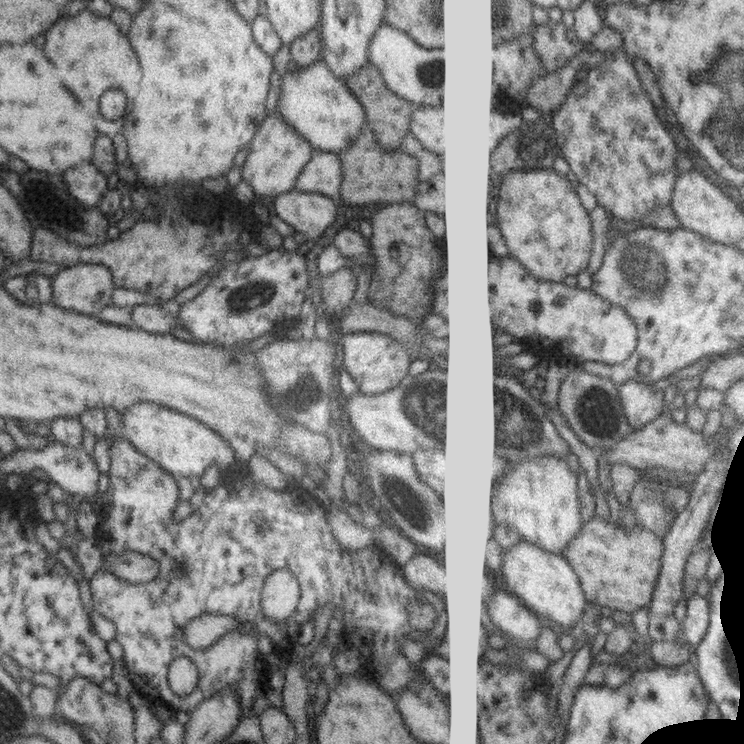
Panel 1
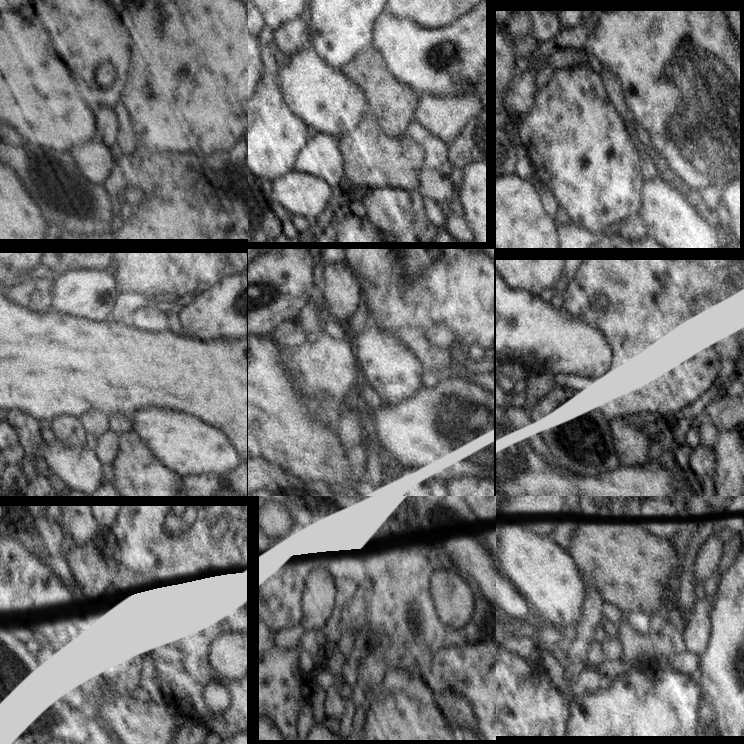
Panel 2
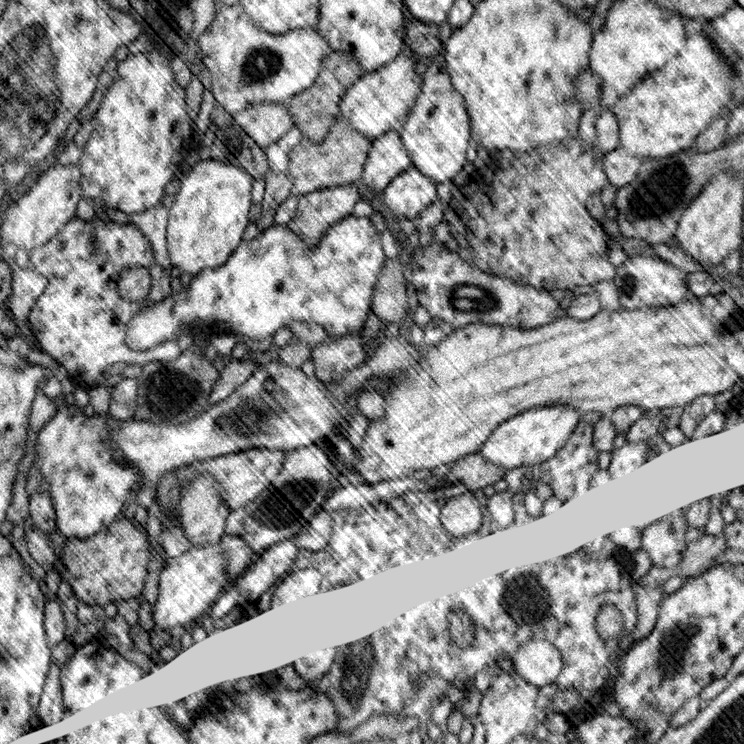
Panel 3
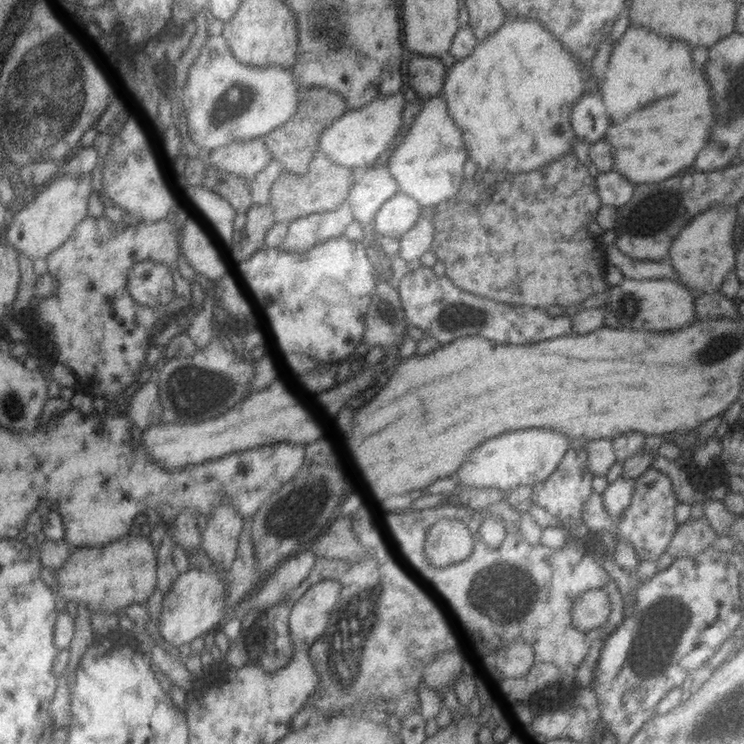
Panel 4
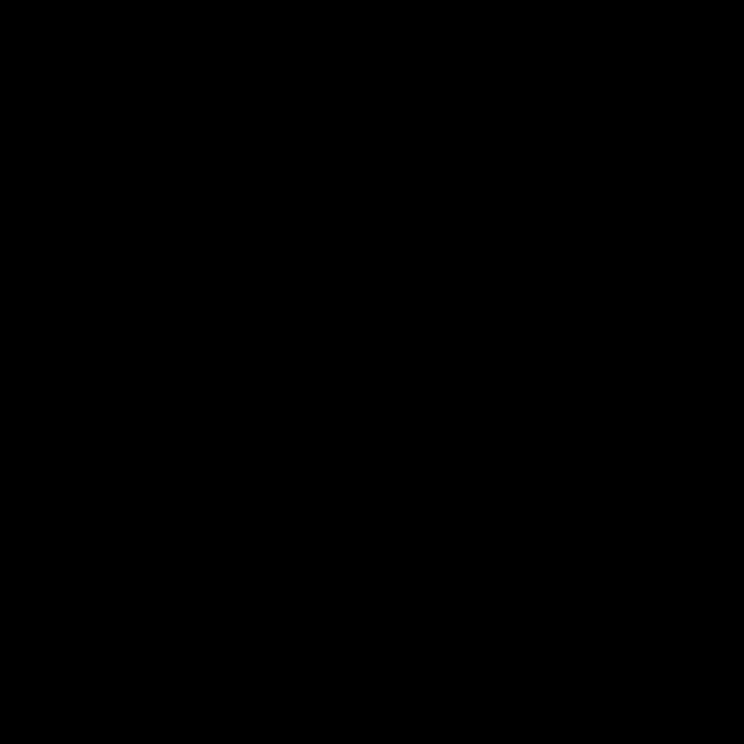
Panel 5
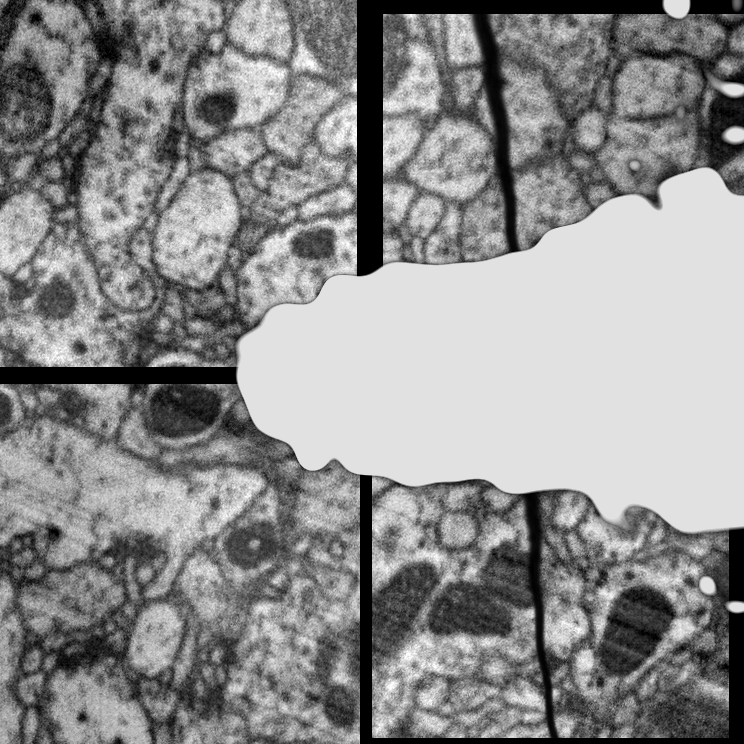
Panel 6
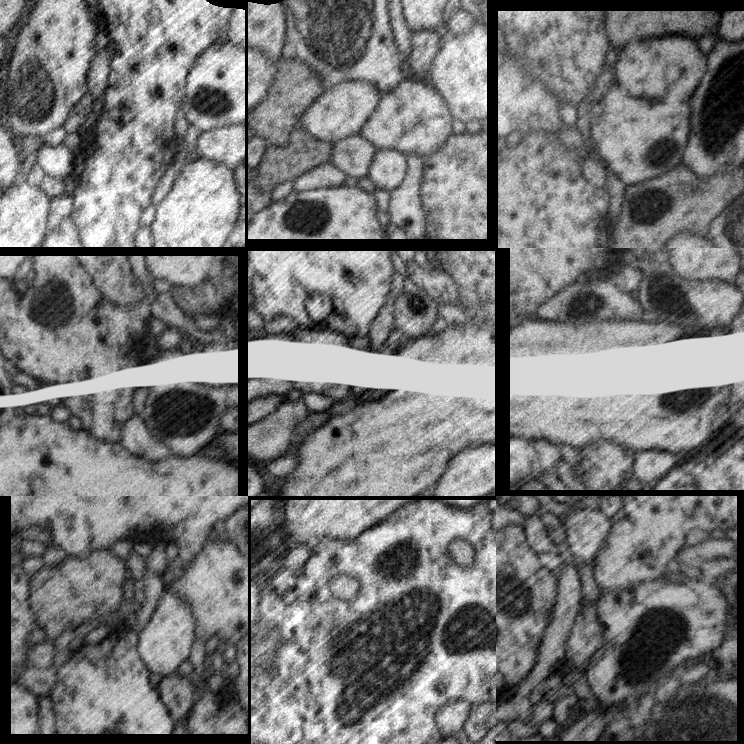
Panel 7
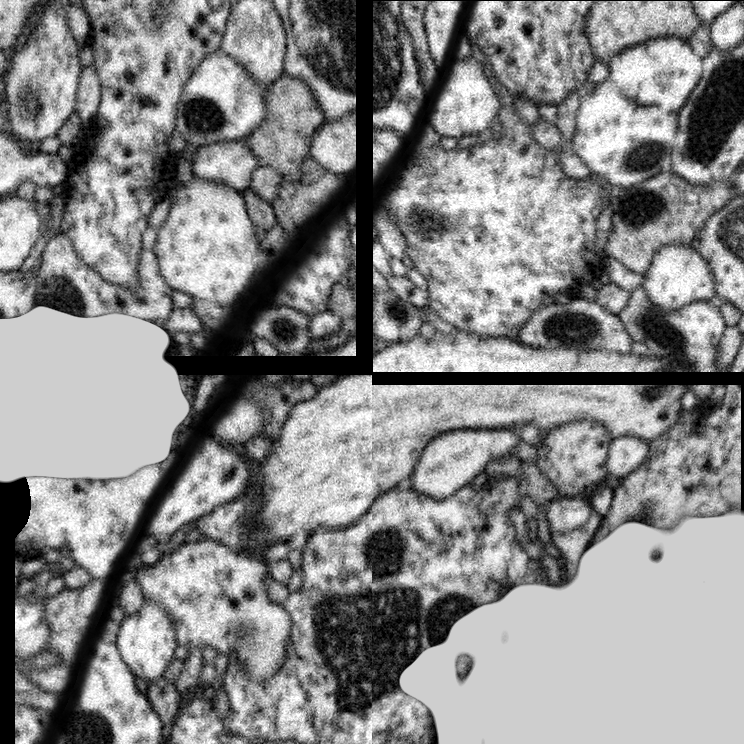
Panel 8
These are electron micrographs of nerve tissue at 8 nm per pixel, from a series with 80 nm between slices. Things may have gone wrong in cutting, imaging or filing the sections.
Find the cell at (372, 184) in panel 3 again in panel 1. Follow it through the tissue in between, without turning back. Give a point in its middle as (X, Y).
(321, 174)

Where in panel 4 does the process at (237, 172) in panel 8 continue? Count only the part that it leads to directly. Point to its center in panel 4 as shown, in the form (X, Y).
(244, 159)

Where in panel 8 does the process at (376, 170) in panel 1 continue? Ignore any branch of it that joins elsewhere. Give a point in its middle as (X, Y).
(297, 202)

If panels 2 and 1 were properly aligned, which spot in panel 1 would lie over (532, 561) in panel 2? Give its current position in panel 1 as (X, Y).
(544, 582)

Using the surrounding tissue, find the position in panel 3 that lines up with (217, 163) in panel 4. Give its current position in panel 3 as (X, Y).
(232, 135)

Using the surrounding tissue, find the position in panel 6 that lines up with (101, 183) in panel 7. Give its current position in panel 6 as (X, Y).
(97, 195)

